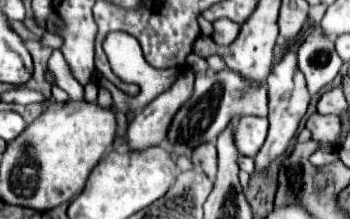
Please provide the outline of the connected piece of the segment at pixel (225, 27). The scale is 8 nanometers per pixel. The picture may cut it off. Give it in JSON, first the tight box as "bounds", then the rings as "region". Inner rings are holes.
{"bounds":[211,19,239,45],"region":[[[229,19],[213,21],[213,35],[211,37],[213,37],[213,41],[217,45],[231,45],[235,41],[237,33],[239,33],[239,25],[237,23],[233,23]]]}

